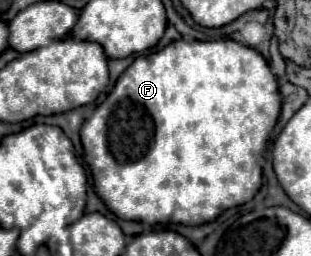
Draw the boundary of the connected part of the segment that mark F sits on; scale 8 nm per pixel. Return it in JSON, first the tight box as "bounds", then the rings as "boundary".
{"bounds":[80,40,278,226],"boundary":[[[176,40],[150,56],[138,56],[122,72],[106,100],[84,122],[80,138],[96,192],[118,218],[198,226],[254,198],[262,184],[258,156],[264,152],[278,116],[278,80],[260,52],[234,40]]]}

